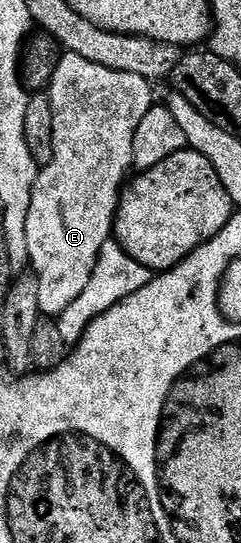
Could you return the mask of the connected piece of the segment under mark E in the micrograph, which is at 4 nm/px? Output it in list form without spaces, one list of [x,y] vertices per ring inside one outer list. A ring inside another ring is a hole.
[[[65,53],[60,56],[57,72],[53,75],[51,84],[51,92],[53,91],[53,108],[51,107],[53,117],[53,158],[47,164],[50,183],[38,182],[36,189],[33,191],[33,208],[25,226],[25,243],[29,245],[29,259],[33,262],[34,269],[37,270],[35,278],[39,289],[42,316],[49,317],[49,315],[53,315],[53,317],[60,317],[72,302],[79,299],[83,291],[87,289],[87,285],[91,285],[99,253],[103,249],[103,245],[110,242],[111,236],[114,234],[123,188],[130,178],[129,171],[134,170],[133,150],[135,149],[135,137],[139,129],[139,123],[143,121],[143,117],[147,117],[149,110],[155,105],[153,91],[149,87],[152,87],[150,80],[139,77],[135,73],[119,73],[115,69],[95,65],[95,61],[87,61],[87,57],[79,57],[72,53]]]

